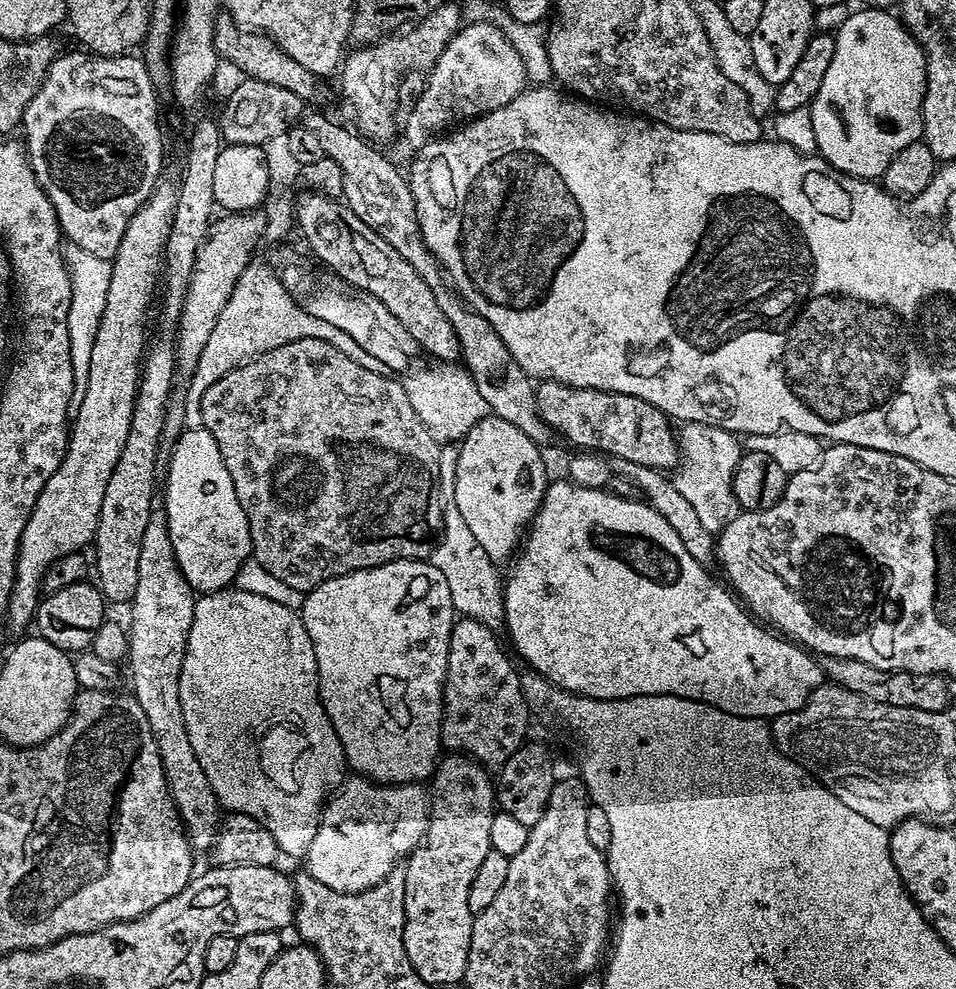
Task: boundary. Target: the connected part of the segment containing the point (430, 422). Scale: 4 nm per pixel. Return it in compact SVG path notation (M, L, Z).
M438 362L408 375L405 388L410 406L430 430L431 437L441 446L462 440L480 420L491 415L489 403L479 393L477 384L467 369L450 362Z

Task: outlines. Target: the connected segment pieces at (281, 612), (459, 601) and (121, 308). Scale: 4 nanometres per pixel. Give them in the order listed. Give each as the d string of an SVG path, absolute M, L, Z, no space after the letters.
M254 558L246 560L239 568L234 584L235 586L223 588L220 592L201 595L196 602L194 622L190 626L178 686L178 694L182 702L182 718L186 722L186 734L190 734L190 746L194 746L194 754L198 754L198 762L221 805L241 816L254 817L263 828L270 832L274 842L280 847L281 853L303 854L308 851L310 842L314 842L316 827L320 825L320 814L330 793L339 789L346 776L342 742L320 701L320 679L316 673L318 662L314 658L314 646L310 642L310 634L306 634L304 619L299 614L300 608L304 605L305 593L296 590L294 586L287 585L286 582L279 581Z
M450 490L440 493L440 522L442 531L435 541L430 562L438 570L442 570L442 578L446 578L446 586L450 586L452 607L461 617L479 620L494 633L504 628L504 593L502 576L496 573L497 565L488 557L486 550L474 538L470 526L466 526L466 518L458 512L454 502L454 494Z
M167 182L157 184L148 201L131 219L110 261L111 282L104 309L97 319L100 321L96 324L96 337L88 352L88 381L85 384L83 381L82 395L70 420L68 449L50 482L46 482L38 494L38 502L28 516L20 549L16 552L16 582L6 613L16 632L23 633L23 628L35 621L36 606L42 599L40 583L48 567L66 554L87 549L87 544L89 547L95 541L106 482L110 482L110 474L114 474L114 466L118 466L118 458L126 446L126 434L130 434L130 418L146 346L144 323L152 304L152 291L156 288L155 275L158 278L160 272L176 193L177 189Z

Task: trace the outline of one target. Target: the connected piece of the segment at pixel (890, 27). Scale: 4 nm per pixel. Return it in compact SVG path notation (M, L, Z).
M865 7L864 12L852 12L840 24L840 29L834 32L832 41L832 57L830 64L826 66L826 76L822 78L822 86L818 94L811 102L812 121L814 122L814 138L816 139L816 152L824 157L824 161L830 166L834 166L839 172L845 172L851 176L857 176L863 180L876 180L883 177L884 172L890 166L890 162L906 146L910 146L914 141L921 139L924 134L924 123L922 122L922 102L924 101L924 51L919 44L913 42L906 35L905 29L901 27L895 19L891 20L884 10Z

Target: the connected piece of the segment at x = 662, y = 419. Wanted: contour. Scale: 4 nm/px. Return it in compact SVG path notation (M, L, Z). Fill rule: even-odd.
M545 380L536 384L536 405L553 433L560 435L561 432L570 443L577 444L577 449L595 450L609 457L626 458L661 470L675 469L678 464L678 441L673 421L642 398Z

